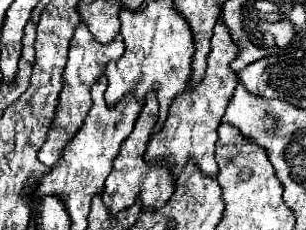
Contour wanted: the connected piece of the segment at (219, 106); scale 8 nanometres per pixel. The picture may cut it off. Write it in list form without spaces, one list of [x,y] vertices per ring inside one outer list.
[[[218,21],[214,25],[214,35],[212,35],[210,47],[212,49],[208,53],[208,69],[206,69],[204,79],[194,89],[186,87],[186,91],[174,99],[174,103],[168,109],[168,119],[166,119],[162,131],[150,139],[148,149],[146,149],[146,157],[144,157],[146,163],[148,165],[158,163],[158,165],[168,167],[174,179],[178,177],[178,173],[182,173],[182,169],[188,161],[194,161],[198,165],[198,169],[208,177],[218,173],[218,165],[214,161],[214,149],[216,149],[216,139],[218,139],[216,129],[224,115],[226,103],[230,101],[232,91],[238,83],[236,73],[230,71],[230,67],[228,67],[230,61],[236,57],[238,47],[232,43],[228,27],[222,21]]]

